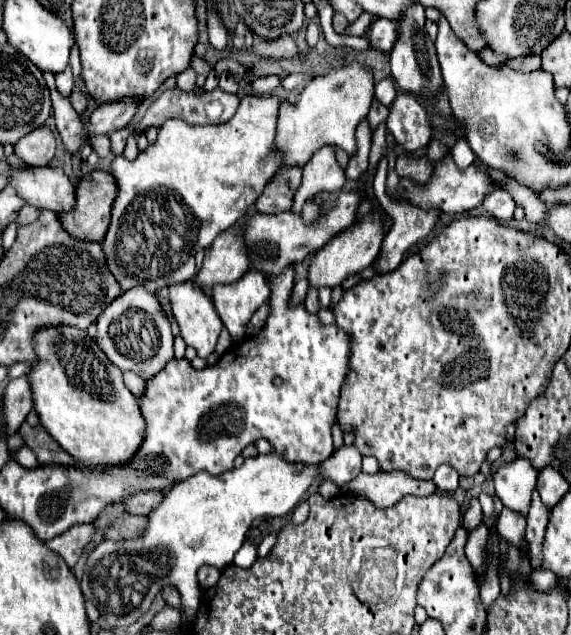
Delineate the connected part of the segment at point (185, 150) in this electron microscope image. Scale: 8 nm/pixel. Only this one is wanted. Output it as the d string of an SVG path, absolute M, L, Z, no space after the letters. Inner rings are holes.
M276 94L246 96L242 98L238 112L228 122L216 126L190 126L180 120L166 120L158 132L156 144L148 146L146 152L140 152L134 162L128 162L124 156L114 158L112 174L118 182L118 196L102 246L108 268L122 288L130 290L134 286L144 286L150 292L156 292L158 288L194 278L194 254L200 248L208 248L220 232L246 216L254 200L262 194L262 188L282 164L282 156L276 152L280 104L282 100Z

